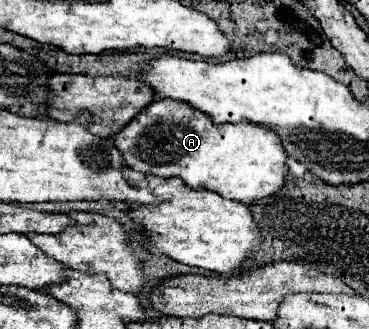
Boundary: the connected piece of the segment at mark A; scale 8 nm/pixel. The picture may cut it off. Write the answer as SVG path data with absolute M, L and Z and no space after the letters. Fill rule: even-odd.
M157 99L131 123L131 127L125 127L115 139L115 147L123 151L123 157L127 157L127 167L141 171L141 173L151 173L157 177L181 177L187 187L199 189L207 187L225 199L241 201L241 203L255 203L259 199L271 197L277 191L283 189L285 177L287 177L287 151L279 139L279 135L263 125L253 125L253 123L223 123L217 125L211 121L207 113L201 113L193 109L189 103L183 101L173 101L173 99Z

